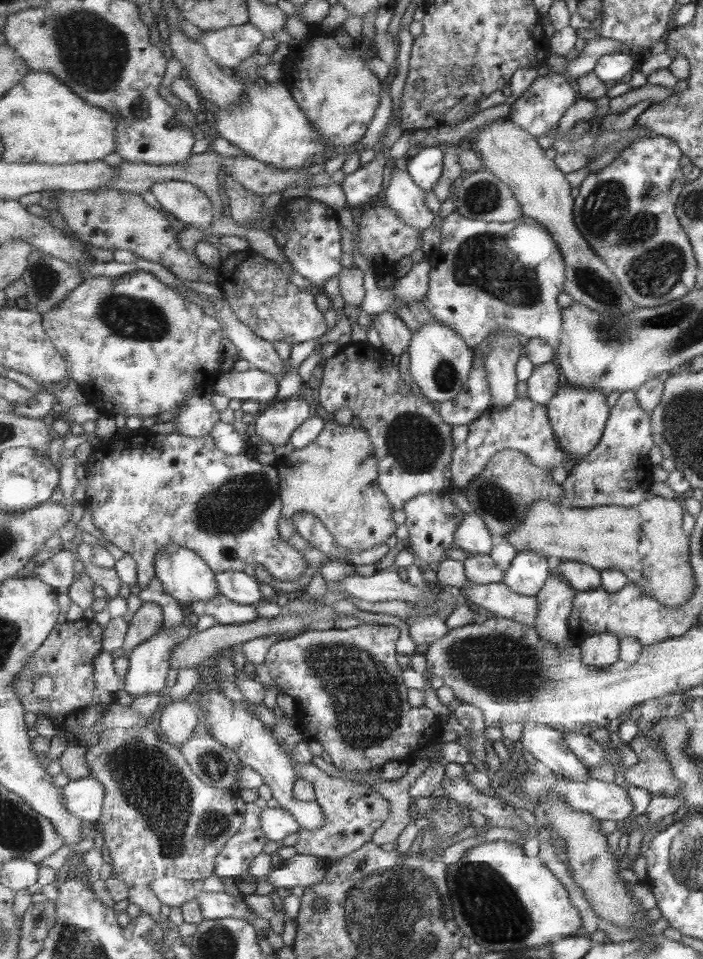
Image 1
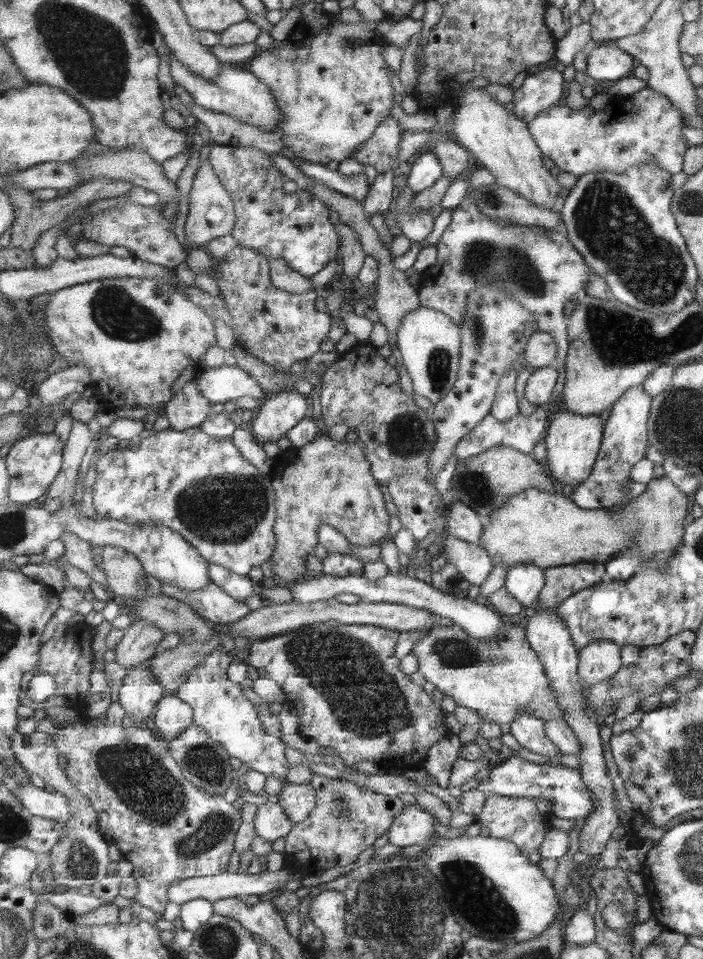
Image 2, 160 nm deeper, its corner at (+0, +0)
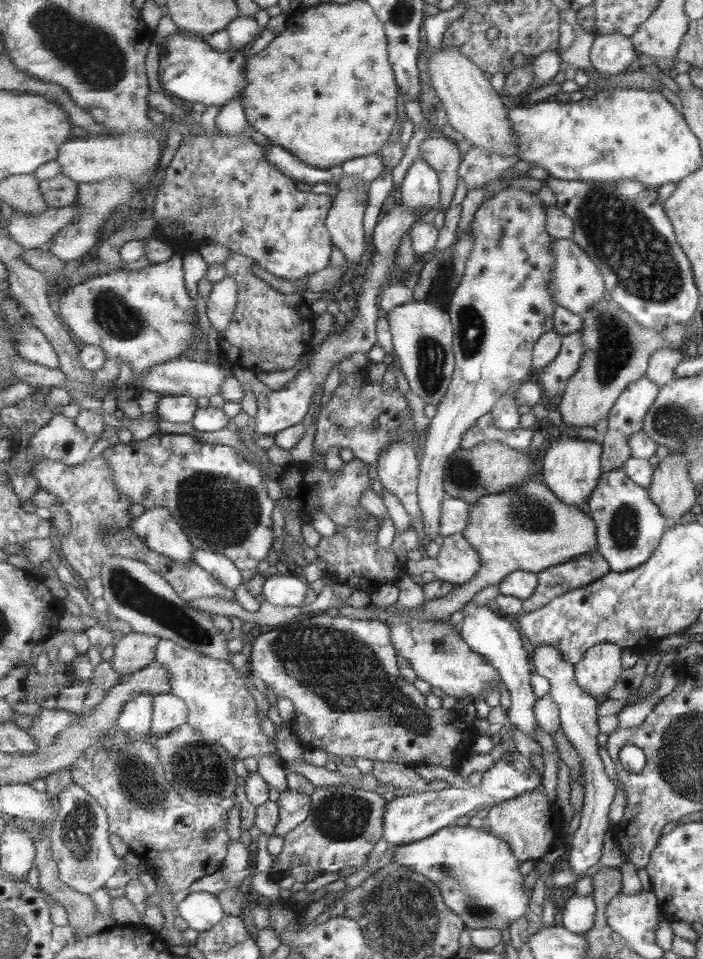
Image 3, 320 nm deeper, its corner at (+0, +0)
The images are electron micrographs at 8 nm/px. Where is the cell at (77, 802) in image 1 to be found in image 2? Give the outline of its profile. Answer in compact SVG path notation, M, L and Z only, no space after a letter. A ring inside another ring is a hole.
M32 783L14 787L13 791L31 815L61 823L66 823L69 820L71 805L69 805L68 796L49 787L33 786Z

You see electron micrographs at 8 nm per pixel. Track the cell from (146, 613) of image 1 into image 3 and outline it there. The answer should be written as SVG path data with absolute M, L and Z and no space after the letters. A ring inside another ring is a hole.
M129 632L118 638L110 660L119 676L133 675L155 663L161 638Z

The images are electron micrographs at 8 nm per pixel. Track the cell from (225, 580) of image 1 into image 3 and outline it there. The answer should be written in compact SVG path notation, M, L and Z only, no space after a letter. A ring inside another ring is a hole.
M195 548L195 563L205 571L213 574L227 589L236 590L243 584L247 575L244 574L233 560L229 560L225 554Z

